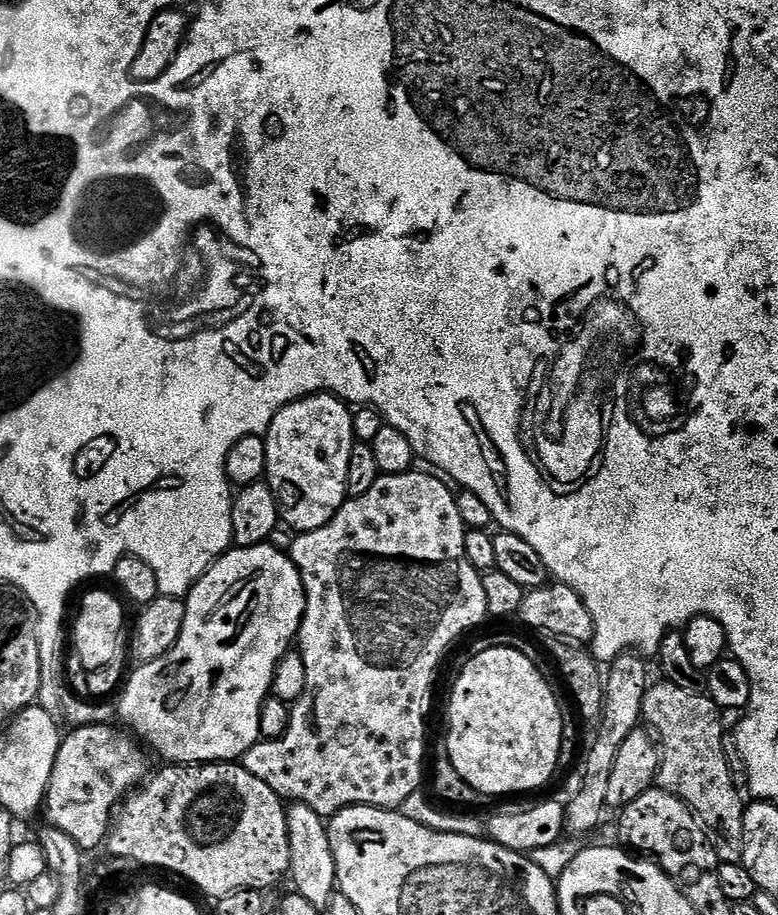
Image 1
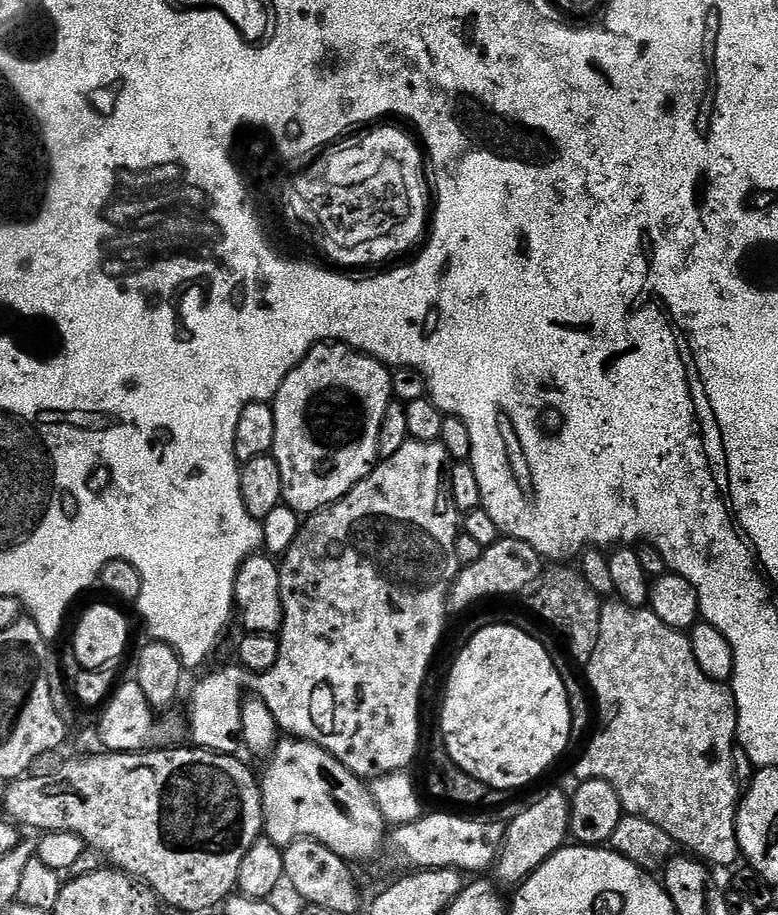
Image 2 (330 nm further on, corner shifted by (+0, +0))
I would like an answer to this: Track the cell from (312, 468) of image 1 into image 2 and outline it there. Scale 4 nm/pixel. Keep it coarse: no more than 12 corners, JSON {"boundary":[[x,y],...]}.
{"boundary":[[339,342],[271,401],[283,503],[337,504],[378,463],[392,372]]}

